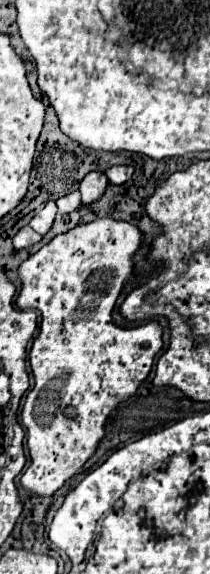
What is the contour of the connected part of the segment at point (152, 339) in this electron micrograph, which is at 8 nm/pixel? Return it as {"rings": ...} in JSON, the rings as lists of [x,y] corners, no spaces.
{"rings":[[[98,218],[58,234],[42,250],[30,254],[18,268],[22,288],[16,298],[16,306],[20,310],[38,310],[42,318],[40,334],[34,338],[28,356],[34,388],[28,392],[22,408],[22,425],[32,462],[22,474],[20,484],[28,496],[52,496],[78,472],[78,468],[84,466],[106,434],[104,426],[110,414],[120,402],[136,394],[140,384],[150,374],[154,356],[162,350],[164,342],[160,322],[150,320],[146,324],[128,328],[118,326],[112,316],[118,294],[130,280],[136,278],[134,254],[140,250],[142,240],[144,234],[138,226],[124,220]]]}

